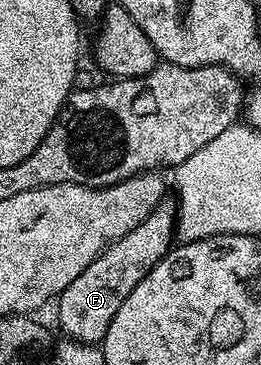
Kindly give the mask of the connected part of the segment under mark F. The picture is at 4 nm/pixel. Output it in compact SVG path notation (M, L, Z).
M165 200L142 220L126 236L114 240L106 246L82 272L82 276L69 284L58 296L56 318L60 321L60 330L72 340L89 344L103 343L110 328L110 320L118 316L118 308L126 304L126 296L138 288L138 284L166 257L174 245L176 232L177 207Z

